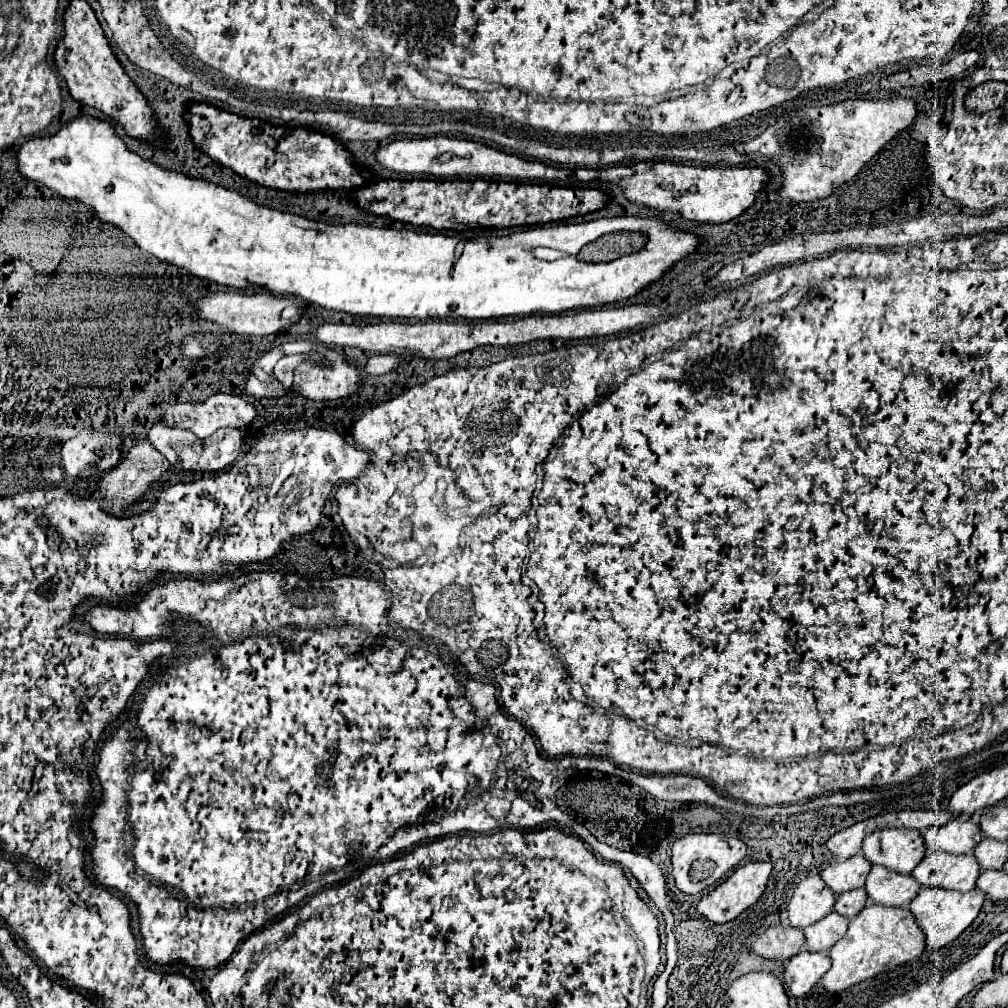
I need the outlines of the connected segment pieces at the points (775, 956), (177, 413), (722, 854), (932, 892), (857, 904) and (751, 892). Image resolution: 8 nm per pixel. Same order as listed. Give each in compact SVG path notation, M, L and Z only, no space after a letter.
M782 924L768 928L752 944L752 952L768 960L788 960L802 952L802 948L804 948L802 930Z
M218 392L218 394L210 396L206 402L196 402L196 404L190 404L188 402L188 404L174 404L174 406L170 406L162 414L160 422L164 422L166 426L172 426L172 428L188 428L198 438L206 438L206 436L210 436L220 426L242 428L242 426L250 424L254 418L256 418L256 406L252 402L248 402L242 396L232 396L232 394Z
M688 834L672 844L672 876L684 894L698 894L724 878L726 872L738 866L744 856L746 844L738 838L726 838L722 834Z
M922 888L920 894L910 902L910 910L916 918L918 928L926 936L926 944L932 948L944 948L952 940L956 940L978 916L980 908L984 902L984 894L980 890L970 890L970 892L952 892L952 890L942 890L942 888Z
M858 888L858 890L852 890L852 892L844 892L836 898L836 904L834 904L834 910L846 918L854 918L864 906L866 906L866 900L868 900L868 894L866 890Z
M748 862L740 866L720 886L700 898L696 906L698 912L716 924L734 920L762 896L770 872L772 864L768 862Z

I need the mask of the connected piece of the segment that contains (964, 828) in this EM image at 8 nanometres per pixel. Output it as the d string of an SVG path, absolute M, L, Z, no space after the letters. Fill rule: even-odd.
M954 820L938 828L930 828L924 834L924 840L928 844L928 852L950 852L950 854L970 854L974 852L976 844L982 840L980 828L974 822L962 822Z

